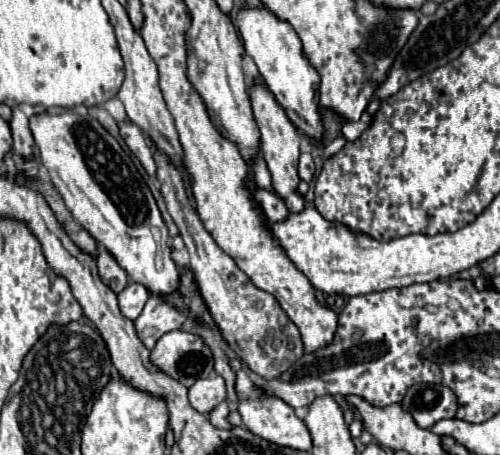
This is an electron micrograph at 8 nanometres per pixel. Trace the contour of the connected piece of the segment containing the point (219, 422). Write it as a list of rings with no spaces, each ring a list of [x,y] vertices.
[[[222,402],[209,413],[209,420],[216,428],[232,430],[232,424],[230,424],[230,420],[228,420],[228,414],[228,406],[226,406],[226,402]]]

